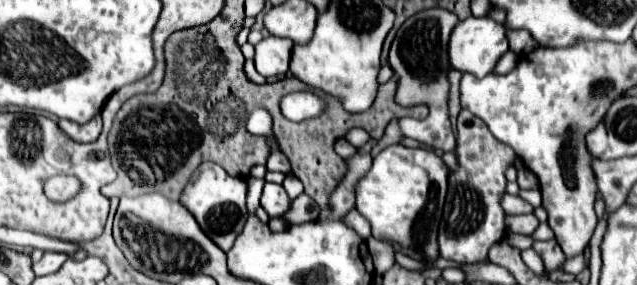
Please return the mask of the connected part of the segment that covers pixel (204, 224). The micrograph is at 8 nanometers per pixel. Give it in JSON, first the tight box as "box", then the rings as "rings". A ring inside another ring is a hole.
{"box":[181,162,249,252],"rings":[[[203,162],[195,174],[191,176],[189,184],[185,186],[181,194],[181,204],[191,210],[195,220],[199,222],[201,230],[223,250],[229,252],[235,238],[239,236],[239,230],[243,230],[249,210],[245,204],[247,198],[247,182],[243,178],[227,176],[225,170],[213,162]]]}

